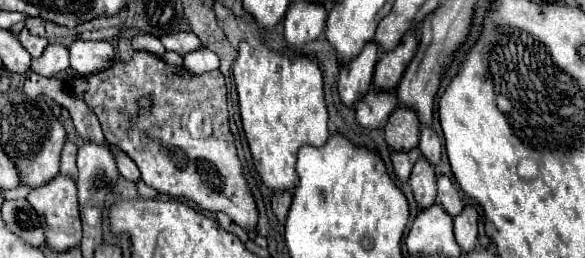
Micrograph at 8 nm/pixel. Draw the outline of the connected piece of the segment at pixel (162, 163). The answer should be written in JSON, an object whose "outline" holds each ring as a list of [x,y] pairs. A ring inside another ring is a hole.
{"outline":[[[136,51],[130,59],[130,63],[122,59],[112,59],[112,65],[108,65],[102,71],[90,73],[90,75],[76,75],[74,79],[66,81],[66,91],[74,99],[82,99],[90,111],[100,119],[104,137],[108,143],[116,145],[122,149],[140,169],[142,181],[156,189],[158,193],[170,195],[170,197],[186,197],[200,205],[200,209],[206,211],[224,211],[230,215],[238,225],[248,229],[248,233],[254,231],[258,213],[256,213],[256,203],[252,197],[252,191],[242,175],[242,165],[236,155],[236,145],[234,137],[228,129],[228,111],[226,111],[226,87],[224,87],[224,77],[220,71],[210,71],[204,75],[190,75],[182,67],[170,67],[166,65],[160,57],[146,53],[146,51]],[[142,97],[152,97],[152,109],[142,111],[138,101]],[[208,101],[208,115],[212,119],[212,135],[206,139],[194,139],[188,133],[188,115],[194,109],[202,109],[202,103]]]}

